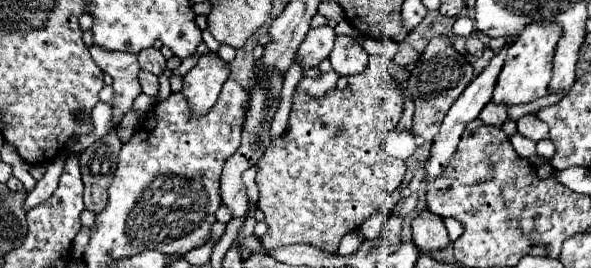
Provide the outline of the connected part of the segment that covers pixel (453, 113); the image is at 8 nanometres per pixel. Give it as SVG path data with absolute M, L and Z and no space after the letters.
M505 44L499 52L495 52L495 56L493 56L491 62L487 64L487 68L473 78L473 82L465 88L465 94L461 94L461 98L457 98L457 102L451 106L449 114L443 118L441 130L439 130L439 134L435 136L435 142L431 144L431 150L429 150L429 160L427 160L427 166L425 166L425 170L427 170L425 184L433 182L433 178L439 178L439 176L443 174L447 162L453 158L453 154L455 154L455 150L457 150L457 144L459 144L459 138L461 138L465 126L467 126L469 122L473 122L473 120L479 116L479 112L483 110L483 106L491 100L493 86L497 84L497 74L501 72L501 66L503 66L503 62L505 62L507 48L509 48L509 44Z

